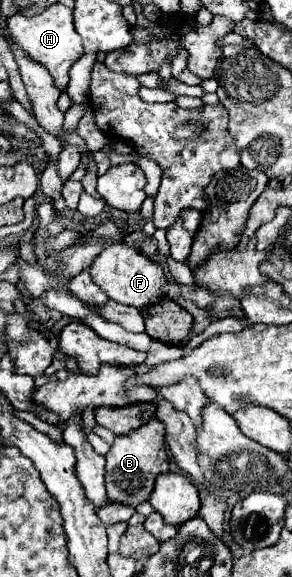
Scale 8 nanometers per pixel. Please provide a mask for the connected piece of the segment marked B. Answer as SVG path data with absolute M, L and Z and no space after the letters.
M150 419L140 429L130 435L118 435L106 453L106 491L110 501L138 507L150 499L154 491L154 481L160 473L168 473L170 457L164 445L164 423L158 419Z

